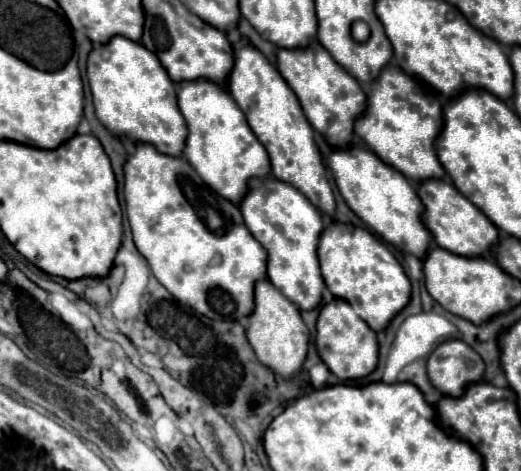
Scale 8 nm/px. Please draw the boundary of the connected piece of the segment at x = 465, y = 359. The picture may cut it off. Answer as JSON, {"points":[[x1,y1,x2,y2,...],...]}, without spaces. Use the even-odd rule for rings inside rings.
{"points":[[462,340,442,342,428,358,428,376,436,390,446,396,460,396,464,388,482,380,484,362],[470,362,474,366,470,366]]}

